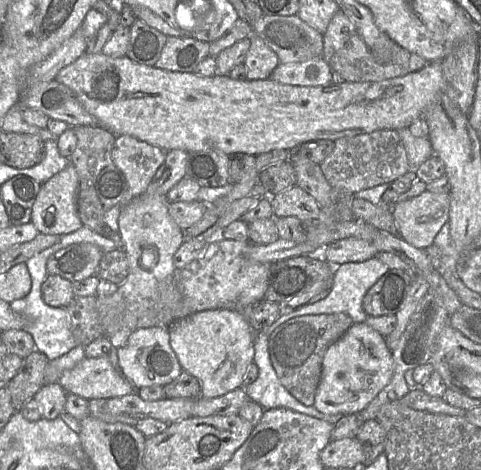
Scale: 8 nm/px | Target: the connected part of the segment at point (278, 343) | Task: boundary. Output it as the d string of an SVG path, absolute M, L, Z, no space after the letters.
M346 313L304 315L284 322L269 336L269 356L276 375L283 387L302 404L306 406L314 404L324 354L352 324L353 320Z

